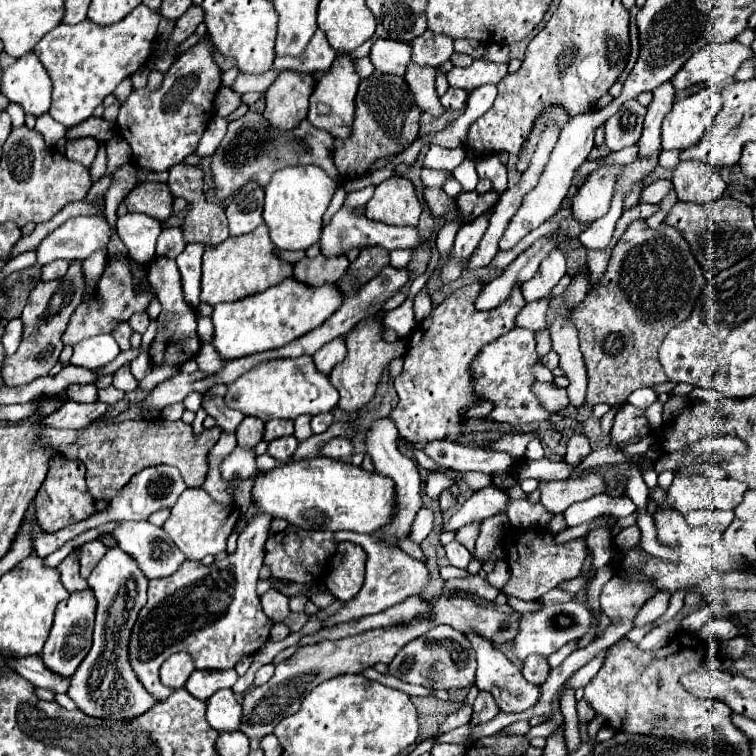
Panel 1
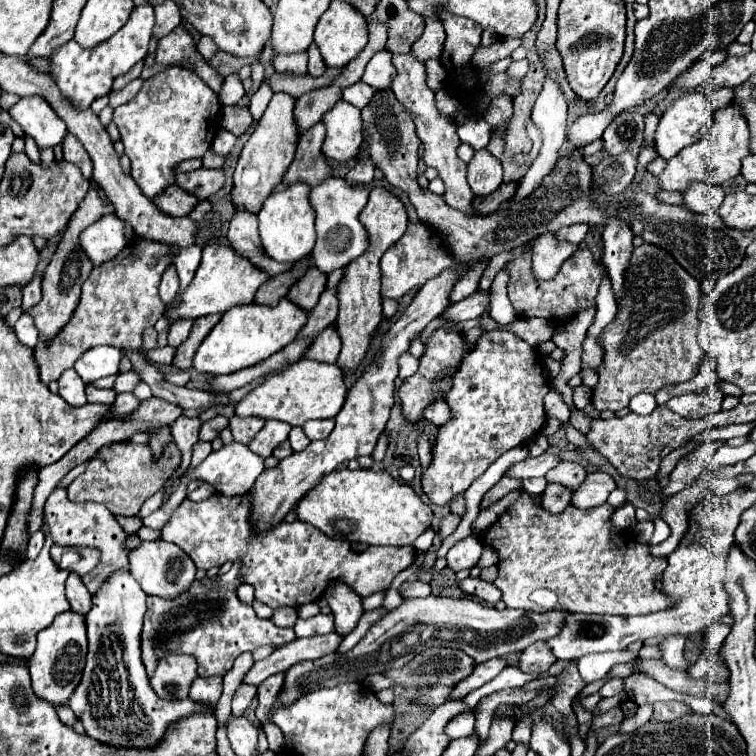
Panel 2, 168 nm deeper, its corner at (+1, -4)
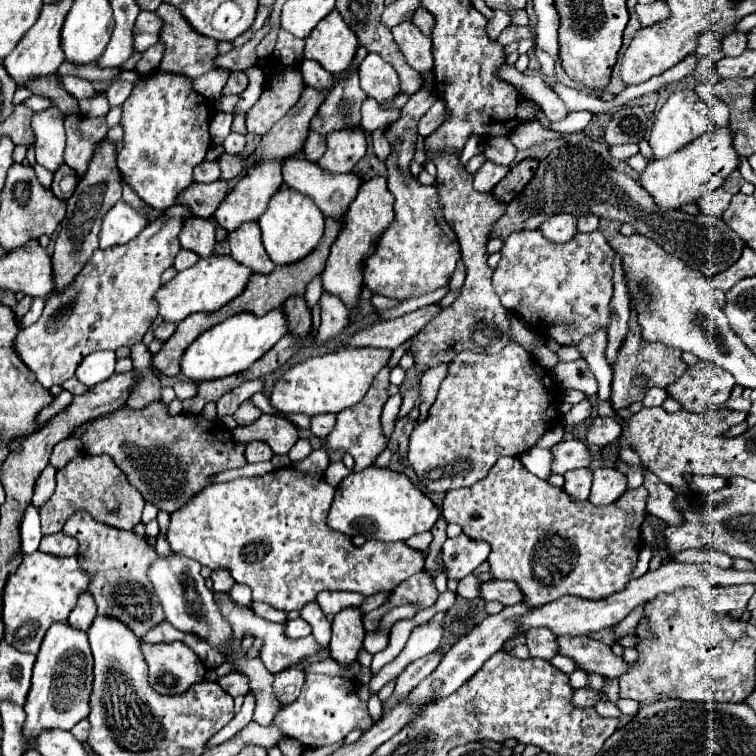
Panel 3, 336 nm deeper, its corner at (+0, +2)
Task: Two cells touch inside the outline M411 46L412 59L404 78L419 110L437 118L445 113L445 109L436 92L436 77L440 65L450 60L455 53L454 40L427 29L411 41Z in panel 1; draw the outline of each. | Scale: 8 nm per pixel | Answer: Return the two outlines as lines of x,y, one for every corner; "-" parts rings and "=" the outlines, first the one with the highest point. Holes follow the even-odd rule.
427,29
411,41
413,48
411,63
420,66
439,68
455,53
454,40
447,35
437,35
=
410,62
404,74
419,110
436,118
445,113
436,92
435,83
438,72
435,67
420,66

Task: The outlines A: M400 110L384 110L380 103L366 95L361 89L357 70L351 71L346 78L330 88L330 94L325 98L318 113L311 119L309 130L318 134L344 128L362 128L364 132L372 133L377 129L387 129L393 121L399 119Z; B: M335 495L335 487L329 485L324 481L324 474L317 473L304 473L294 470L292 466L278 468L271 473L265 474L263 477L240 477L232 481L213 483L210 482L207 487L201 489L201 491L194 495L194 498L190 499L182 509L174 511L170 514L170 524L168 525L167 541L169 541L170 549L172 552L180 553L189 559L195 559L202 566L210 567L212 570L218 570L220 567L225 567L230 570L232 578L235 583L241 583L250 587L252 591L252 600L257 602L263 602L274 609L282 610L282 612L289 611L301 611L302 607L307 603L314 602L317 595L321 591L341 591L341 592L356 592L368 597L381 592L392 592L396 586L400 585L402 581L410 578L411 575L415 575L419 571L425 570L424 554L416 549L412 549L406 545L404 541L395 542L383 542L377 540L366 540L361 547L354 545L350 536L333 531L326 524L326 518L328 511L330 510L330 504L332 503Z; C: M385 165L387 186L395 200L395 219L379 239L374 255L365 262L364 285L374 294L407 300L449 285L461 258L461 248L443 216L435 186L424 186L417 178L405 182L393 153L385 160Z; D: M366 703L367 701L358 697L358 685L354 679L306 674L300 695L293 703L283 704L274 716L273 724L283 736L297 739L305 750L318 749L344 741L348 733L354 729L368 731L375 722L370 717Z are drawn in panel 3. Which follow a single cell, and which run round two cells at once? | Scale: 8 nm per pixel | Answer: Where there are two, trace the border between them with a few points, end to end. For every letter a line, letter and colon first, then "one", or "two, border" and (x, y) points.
A: two, border (367, 96), (360, 105), (361, 127)
B: one
C: one
D: one

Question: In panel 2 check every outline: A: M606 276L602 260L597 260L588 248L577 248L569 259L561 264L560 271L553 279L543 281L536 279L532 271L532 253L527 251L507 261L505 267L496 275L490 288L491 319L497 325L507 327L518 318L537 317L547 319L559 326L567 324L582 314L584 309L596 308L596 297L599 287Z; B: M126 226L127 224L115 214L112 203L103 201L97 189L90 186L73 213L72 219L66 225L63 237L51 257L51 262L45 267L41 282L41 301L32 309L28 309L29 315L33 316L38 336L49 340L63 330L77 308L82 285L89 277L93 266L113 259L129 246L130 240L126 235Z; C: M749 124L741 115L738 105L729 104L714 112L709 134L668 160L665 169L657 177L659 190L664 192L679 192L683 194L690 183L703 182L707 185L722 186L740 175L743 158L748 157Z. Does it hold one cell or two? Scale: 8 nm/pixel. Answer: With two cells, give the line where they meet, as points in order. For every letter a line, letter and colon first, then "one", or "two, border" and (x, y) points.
A: two, border (504, 267), (508, 274), (506, 294), (518, 317)
B: two, border (113, 212), (103, 214), (80, 233), (80, 247), (94, 265)
C: one

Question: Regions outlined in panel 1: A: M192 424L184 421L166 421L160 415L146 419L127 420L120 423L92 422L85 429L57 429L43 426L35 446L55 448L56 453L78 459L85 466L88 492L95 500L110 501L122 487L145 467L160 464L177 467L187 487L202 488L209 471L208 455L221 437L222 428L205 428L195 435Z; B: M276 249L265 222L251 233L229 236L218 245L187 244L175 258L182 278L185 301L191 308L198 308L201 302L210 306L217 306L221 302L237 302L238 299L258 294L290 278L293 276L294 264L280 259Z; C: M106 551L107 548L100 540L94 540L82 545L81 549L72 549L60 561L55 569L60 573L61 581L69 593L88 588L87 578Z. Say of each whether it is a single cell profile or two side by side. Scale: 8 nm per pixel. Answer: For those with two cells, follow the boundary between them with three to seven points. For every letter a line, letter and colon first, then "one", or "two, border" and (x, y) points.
A: one
B: two, border (205, 246), (200, 262), (200, 302)
C: two, border (80, 549), (78, 554), (78, 571), (86, 579)

